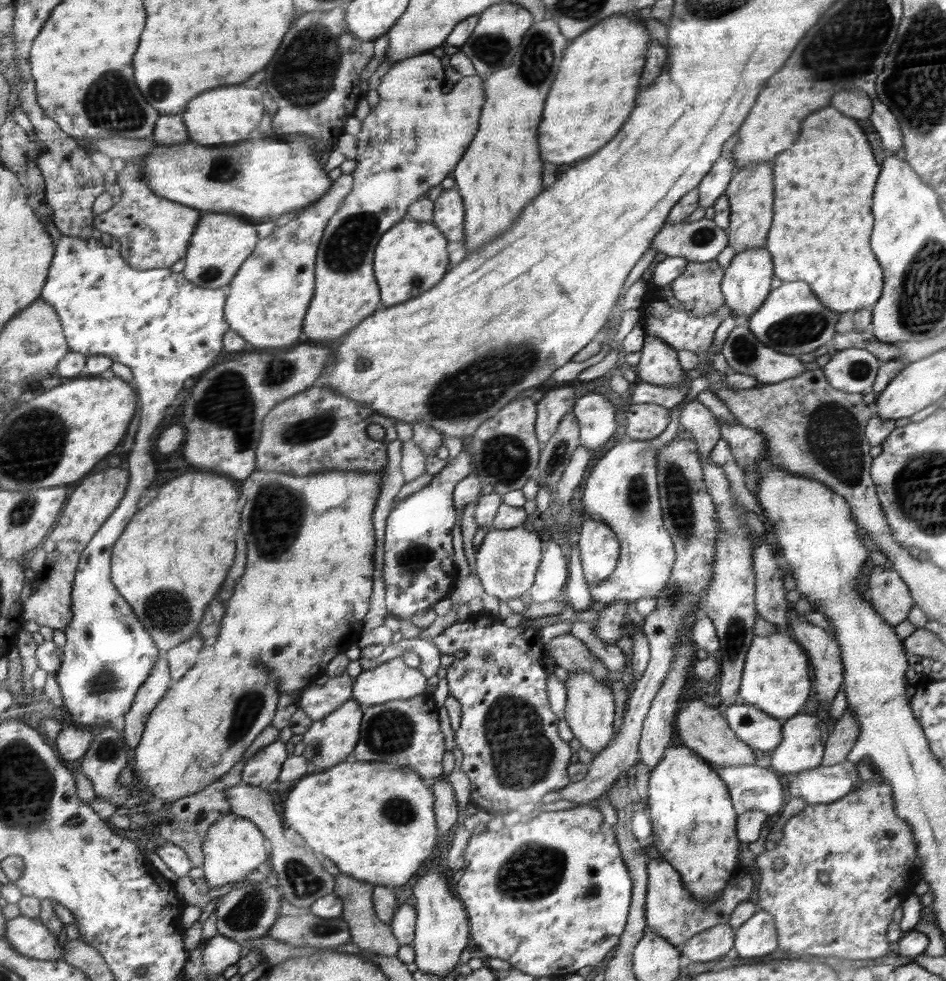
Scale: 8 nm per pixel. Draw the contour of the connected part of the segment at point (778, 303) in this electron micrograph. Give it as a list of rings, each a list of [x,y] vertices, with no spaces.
[[[803,281],[783,282],[767,296],[763,306],[747,321],[754,336],[776,352],[799,357],[826,345],[834,336],[836,314],[814,296],[814,290]]]

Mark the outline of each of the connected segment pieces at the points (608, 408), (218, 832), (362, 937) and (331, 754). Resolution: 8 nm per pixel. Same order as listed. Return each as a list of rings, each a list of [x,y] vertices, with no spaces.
[[[587,392],[575,402],[573,412],[579,423],[580,444],[589,451],[600,448],[616,430],[614,406],[603,394]]]
[[[236,812],[226,815],[211,828],[204,845],[204,852],[207,856],[203,866],[204,880],[207,881],[208,889],[222,888],[232,882],[235,882],[234,886],[237,886],[238,883],[245,881],[250,872],[258,870],[258,866],[268,860],[262,831],[254,821]]]
[[[337,874],[333,893],[343,900],[342,917],[351,927],[353,942],[365,951],[376,953],[382,958],[396,958],[396,952],[401,947],[391,931],[391,925],[382,922],[375,913],[372,897],[375,885],[361,881],[346,874]]]
[[[351,698],[322,720],[313,721],[310,728],[303,734],[302,740],[304,744],[302,756],[308,763],[308,774],[314,774],[314,772],[318,774],[340,762],[345,762],[344,758],[358,746],[358,730],[361,730],[360,719],[363,718],[364,713],[358,701]]]

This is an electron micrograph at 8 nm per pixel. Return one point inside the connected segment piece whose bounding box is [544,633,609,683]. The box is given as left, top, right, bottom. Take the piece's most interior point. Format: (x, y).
(569, 652)

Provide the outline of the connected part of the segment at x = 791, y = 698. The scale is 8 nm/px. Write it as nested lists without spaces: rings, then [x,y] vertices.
[[[774,633],[770,636],[755,636],[747,652],[742,683],[736,697],[738,704],[753,704],[776,718],[792,718],[810,696],[810,666],[806,654],[800,650],[792,635]]]

